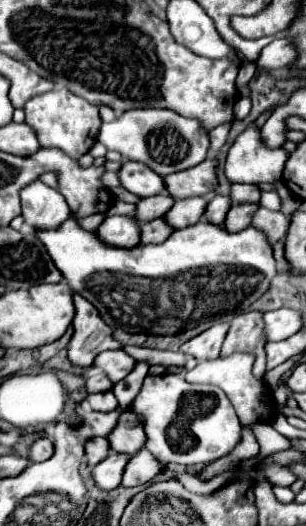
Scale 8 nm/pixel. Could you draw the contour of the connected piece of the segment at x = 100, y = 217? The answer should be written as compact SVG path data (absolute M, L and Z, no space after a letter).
M96 213L96 215L90 215L90 217L78 219L78 223L80 223L82 227L86 227L86 231L96 231L104 219L106 219L104 213Z

